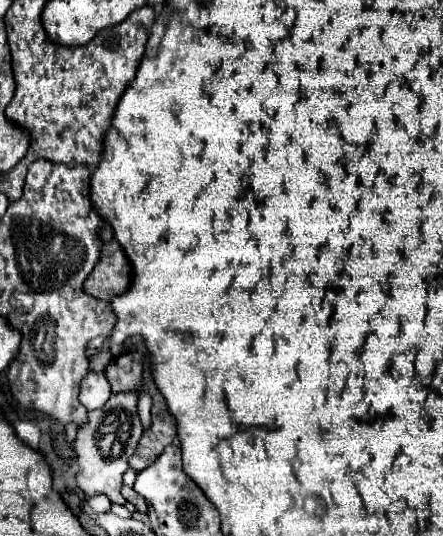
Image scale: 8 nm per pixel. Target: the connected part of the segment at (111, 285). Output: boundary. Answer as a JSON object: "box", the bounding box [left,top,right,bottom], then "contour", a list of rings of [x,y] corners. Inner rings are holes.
{"box":[84,239,130,301],"contour":[[[116,239],[106,243],[100,251],[100,261],[84,281],[84,291],[96,299],[110,301],[114,295],[124,293],[130,281],[128,259]]]}

